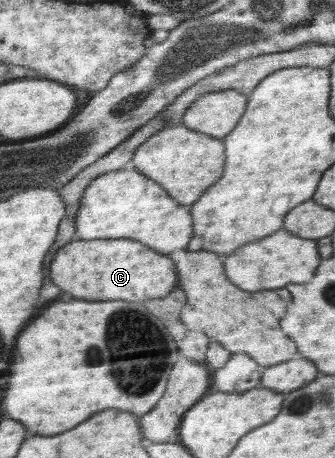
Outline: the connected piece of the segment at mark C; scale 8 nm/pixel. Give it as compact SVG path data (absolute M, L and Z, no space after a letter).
M95 239L72 241L62 246L51 264L51 280L63 292L85 300L131 300L141 303L147 299L163 298L178 286L178 276L171 254L163 254L133 239Z

